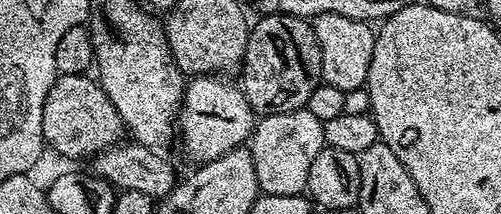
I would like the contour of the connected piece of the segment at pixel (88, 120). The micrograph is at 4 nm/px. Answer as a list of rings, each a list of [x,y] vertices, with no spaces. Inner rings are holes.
[[[55,76],[54,85],[44,99],[42,111],[42,139],[62,157],[93,159],[97,153],[111,149],[124,137],[124,126],[116,107],[108,99],[101,84],[93,76]]]

